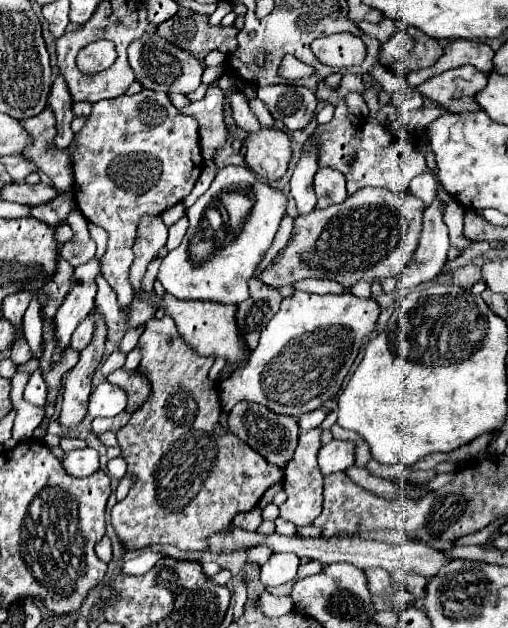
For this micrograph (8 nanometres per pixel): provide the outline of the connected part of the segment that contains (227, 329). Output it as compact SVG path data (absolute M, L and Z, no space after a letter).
M156 294L148 296L150 302L164 306L166 314L170 314L178 326L178 332L182 334L182 338L202 356L214 356L214 358L226 358L228 364L236 364L236 368L240 368L246 358L248 358L248 350L238 334L238 326L236 326L236 306L232 304L218 304L218 302L190 302L190 300L176 300L174 296L166 294L164 298L158 298Z

